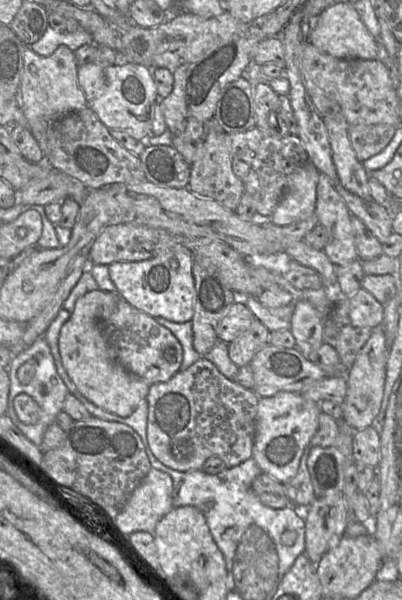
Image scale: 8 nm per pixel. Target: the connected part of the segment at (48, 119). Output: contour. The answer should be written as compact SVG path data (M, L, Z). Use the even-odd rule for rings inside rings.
M65 45L59 46L49 56L40 56L30 46L24 52L24 69L18 89L18 108L22 111L27 127L38 141L45 155L46 129L49 124L71 112L85 109L87 101L78 84L79 64L74 51Z

